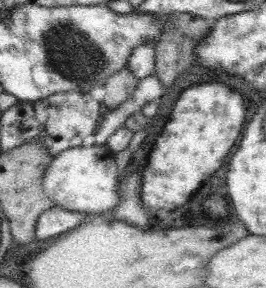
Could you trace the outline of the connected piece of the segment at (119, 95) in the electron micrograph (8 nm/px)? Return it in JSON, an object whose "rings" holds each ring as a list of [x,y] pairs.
{"rings":[[[127,66],[110,75],[103,84],[105,92],[102,104],[104,108],[121,107],[137,89],[138,83],[139,79],[129,71]]]}

